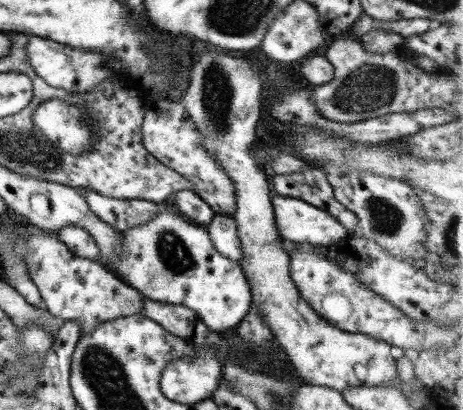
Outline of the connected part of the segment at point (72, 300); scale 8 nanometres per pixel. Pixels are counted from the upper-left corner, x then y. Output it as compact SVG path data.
M30 226L24 227L23 231L23 237L27 240L28 247L24 262L26 262L29 279L36 285L43 302L43 308L52 316L60 318L63 321L70 320L76 322L79 334L82 335L113 318L130 316L131 314L141 312L144 299L141 294L135 288L121 281L110 270L107 270L99 260L92 261L75 256L64 246L64 243L57 239L57 235L54 232L44 232Z

